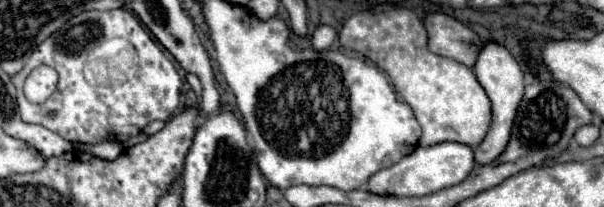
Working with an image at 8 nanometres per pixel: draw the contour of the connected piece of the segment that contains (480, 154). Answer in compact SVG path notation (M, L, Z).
M495 41L483 43L483 53L479 53L479 61L475 61L473 73L477 75L477 81L483 85L485 93L491 101L491 107L493 107L493 121L491 121L489 133L485 135L483 143L475 149L475 161L479 165L483 165L483 163L495 161L509 141L513 119L515 119L517 107L521 103L521 97L523 97L525 77L523 77L523 71L519 67L519 63L515 61L515 57L503 45L497 45Z

